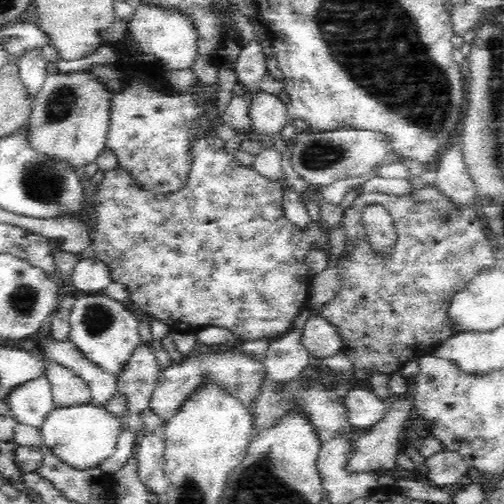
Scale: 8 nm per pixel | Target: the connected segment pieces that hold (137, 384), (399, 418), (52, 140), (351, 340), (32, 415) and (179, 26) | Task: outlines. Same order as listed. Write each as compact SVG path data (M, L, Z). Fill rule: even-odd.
M141 341L140 346L134 350L132 358L128 360L128 366L124 368L124 372L116 376L118 389L128 395L126 428L139 436L137 443L148 434L142 412L150 408L150 398L162 369L156 358L154 345L148 341Z
M412 391L405 398L402 400L392 396L390 410L386 412L386 418L368 429L366 436L358 438L357 443L354 444L352 456L346 462L348 473L379 472L380 469L392 469L397 466L396 455L400 453L400 437L403 431L406 430L404 426L407 426L404 420L409 417L410 408L414 405Z
M53 71L46 79L45 86L33 101L25 139L31 148L41 154L45 160L61 162L65 166L71 166L74 170L82 172L82 168L88 164L96 163L100 153L106 149L112 94L97 79L94 79L90 72L62 75Z
M435 183L412 189L406 194L364 194L356 197L351 204L341 214L341 226L346 238L345 253L336 264L339 291L321 307L321 315L338 329L344 345L343 352L352 361L356 375L369 383L367 376L370 371L376 369L390 375L400 371L402 364L430 354L438 344L448 340L453 332L447 319L451 298L466 289L478 274L498 266L498 258L494 248L496 244L487 234L484 222L479 221L476 206L456 205ZM373 204L386 207L394 217L399 233L392 258L384 262L372 252L363 228L363 210Z
M40 373L34 380L25 382L12 390L8 396L12 416L23 425L40 429L54 410L54 395L48 373Z
M142 1L129 22L128 36L134 37L140 45L140 51L158 56L165 70L186 70L191 68L198 58L198 24L174 5L162 5Z

